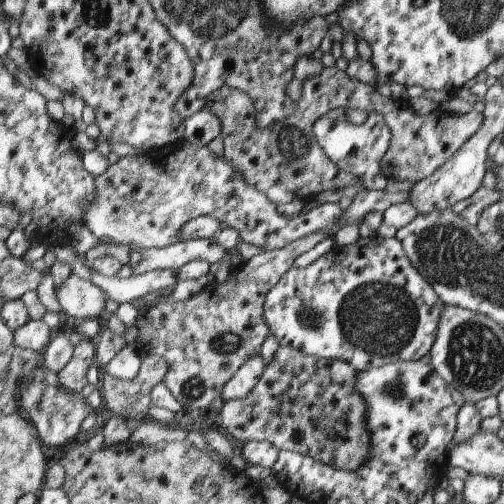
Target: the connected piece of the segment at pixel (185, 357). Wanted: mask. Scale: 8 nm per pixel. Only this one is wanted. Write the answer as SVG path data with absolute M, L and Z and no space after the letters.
M327 230L306 234L279 249L262 251L253 256L245 267L230 269L223 283L207 284L198 293L183 301L158 302L135 320L137 337L133 344L139 365L145 356L165 359L165 374L161 382L183 408L197 408L202 412L212 400L220 396L223 385L251 356L259 355L259 348L270 332L263 320L262 304L265 293L292 266L293 260L311 250L324 239Z

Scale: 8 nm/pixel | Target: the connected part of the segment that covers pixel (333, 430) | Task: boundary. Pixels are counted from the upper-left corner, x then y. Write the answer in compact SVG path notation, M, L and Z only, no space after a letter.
M278 346L264 366L259 382L251 388L248 396L241 400L224 402L219 410L221 431L231 439L239 442L265 440L278 451L295 451L341 470L357 470L371 450L369 432L365 428L365 400L353 390L355 372L347 362L333 358L316 358L300 353L290 346Z

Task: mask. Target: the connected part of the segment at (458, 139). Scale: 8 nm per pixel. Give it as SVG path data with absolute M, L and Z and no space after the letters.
M379 94L379 114L386 120L390 129L390 144L379 162L379 172L385 180L409 180L417 182L431 176L439 166L447 162L447 158L477 130L482 113L476 110L465 114L451 114L434 109L429 114L418 115L411 110L406 101L386 98Z

